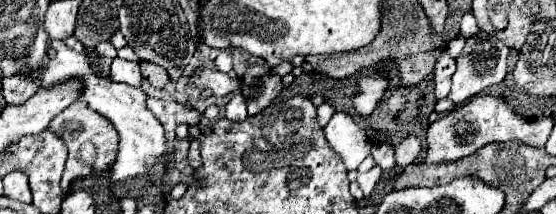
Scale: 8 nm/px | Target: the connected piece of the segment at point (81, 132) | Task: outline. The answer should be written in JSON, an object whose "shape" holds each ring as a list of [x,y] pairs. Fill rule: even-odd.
{"shape":[[[79,100],[79,102],[75,102],[75,104],[71,104],[67,110],[63,110],[61,114],[57,114],[57,116],[51,120],[49,128],[55,130],[55,134],[59,134],[59,138],[63,138],[63,142],[65,142],[67,148],[69,148],[69,158],[67,158],[65,172],[63,172],[63,178],[61,178],[63,190],[69,190],[71,184],[73,184],[75,180],[79,180],[79,178],[105,174],[105,172],[115,164],[115,160],[117,160],[117,150],[119,150],[119,134],[115,132],[115,128],[111,126],[111,122],[109,122],[105,116],[101,116],[99,112],[91,110],[91,108],[87,106],[87,102]],[[87,140],[91,140],[91,142],[97,146],[97,150],[99,150],[99,156],[97,156],[97,162],[95,162],[93,168],[85,168],[85,166],[81,166],[81,164],[77,162],[79,146],[81,146],[83,142],[87,142]]]}

